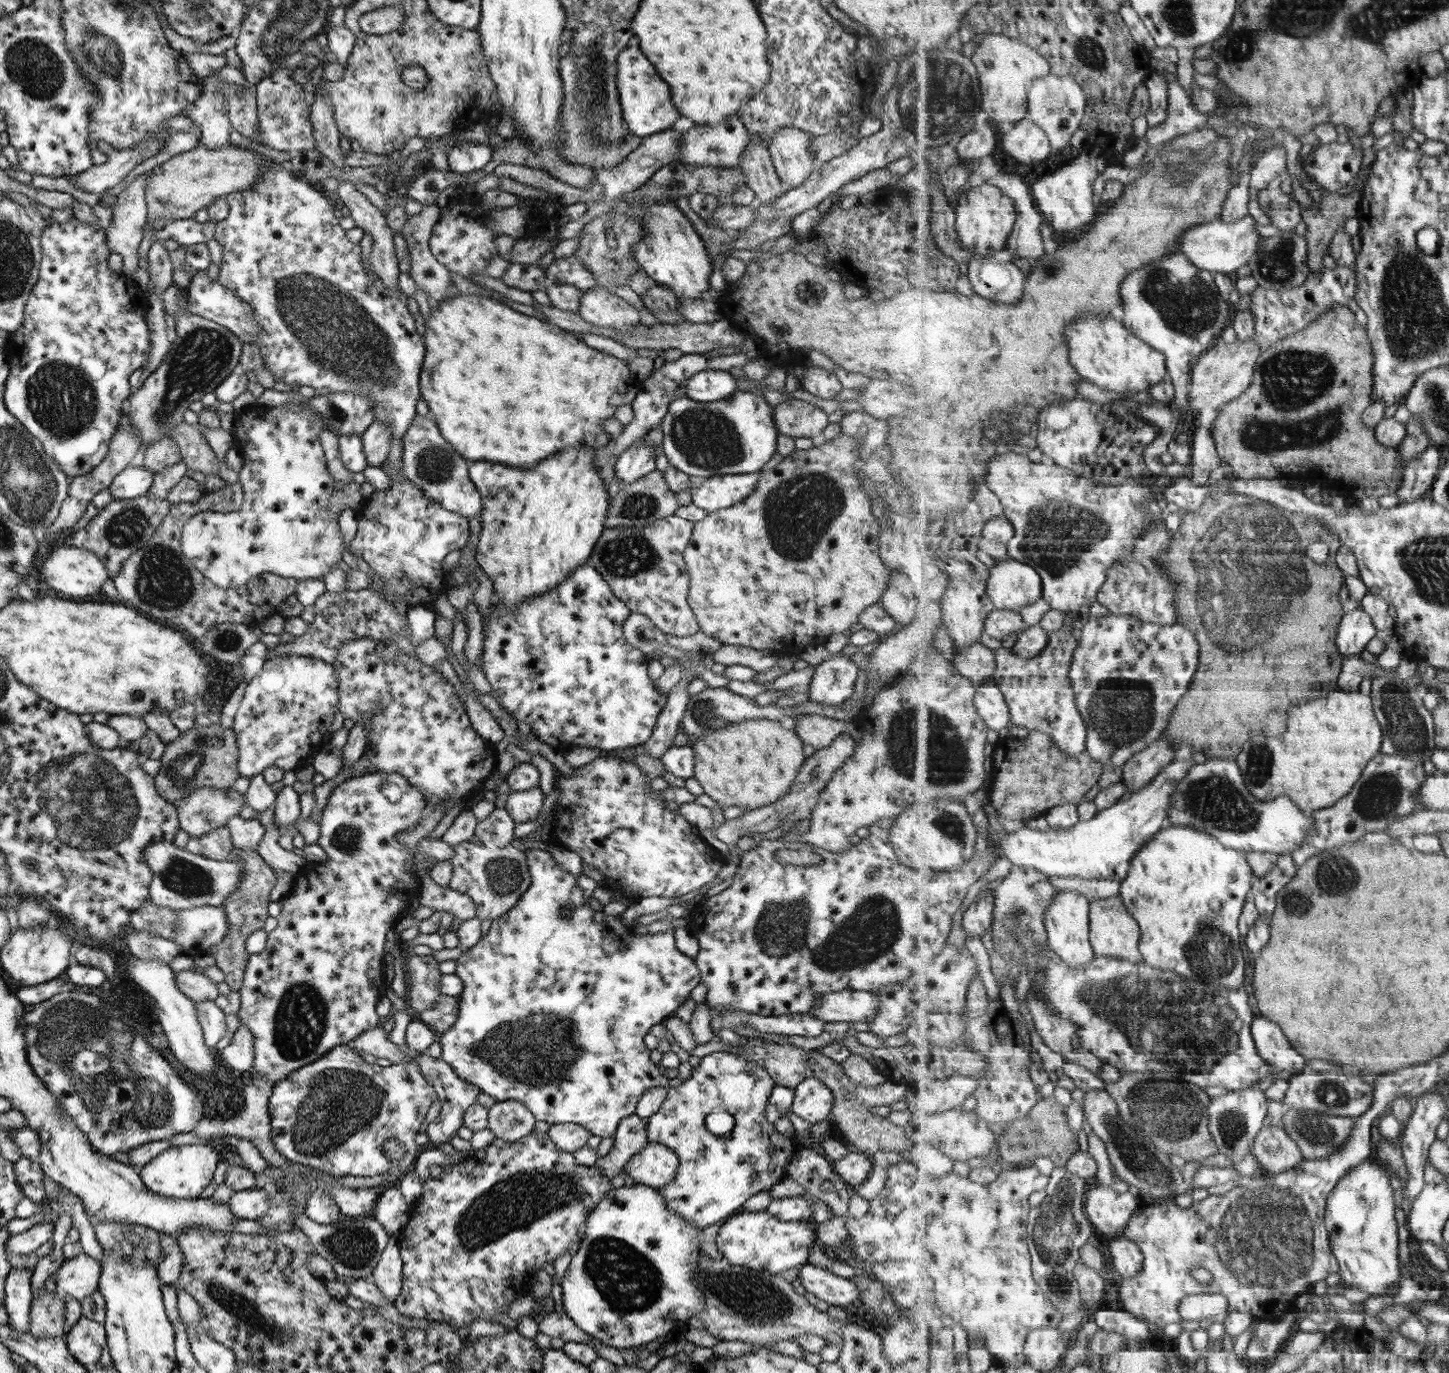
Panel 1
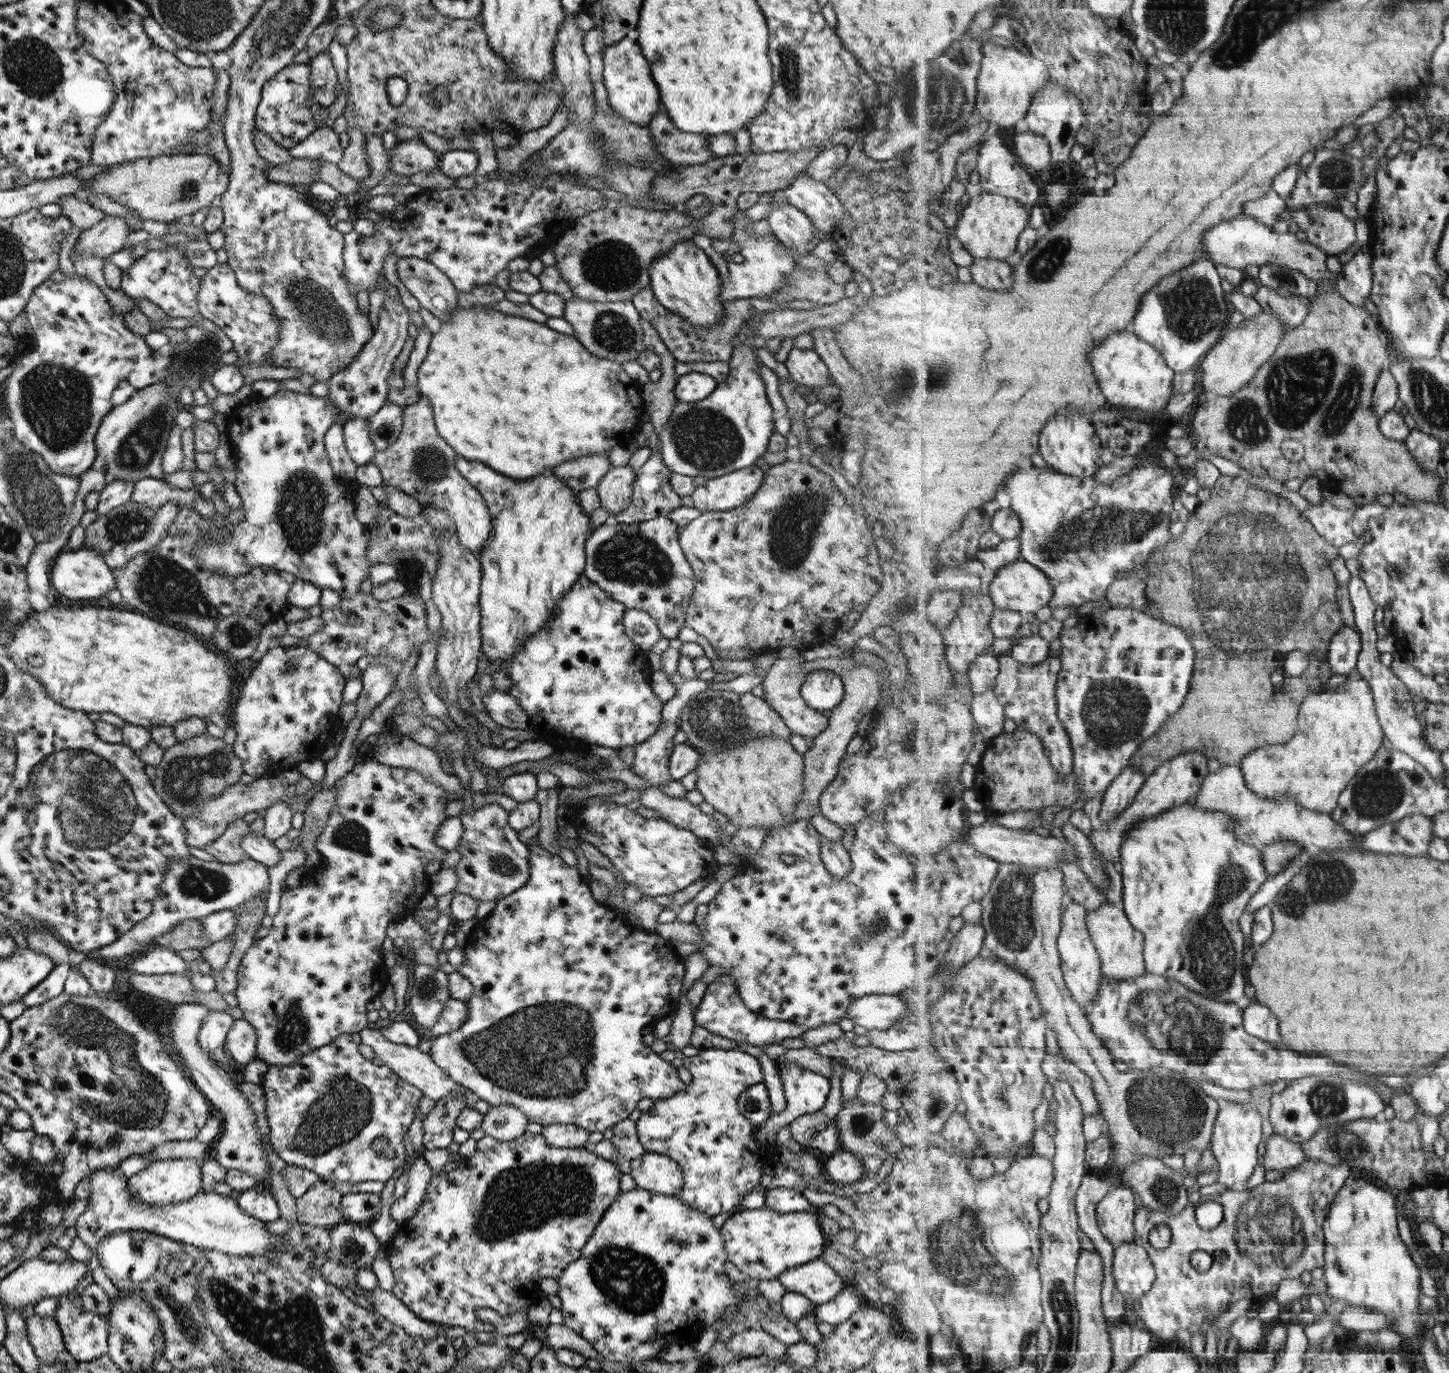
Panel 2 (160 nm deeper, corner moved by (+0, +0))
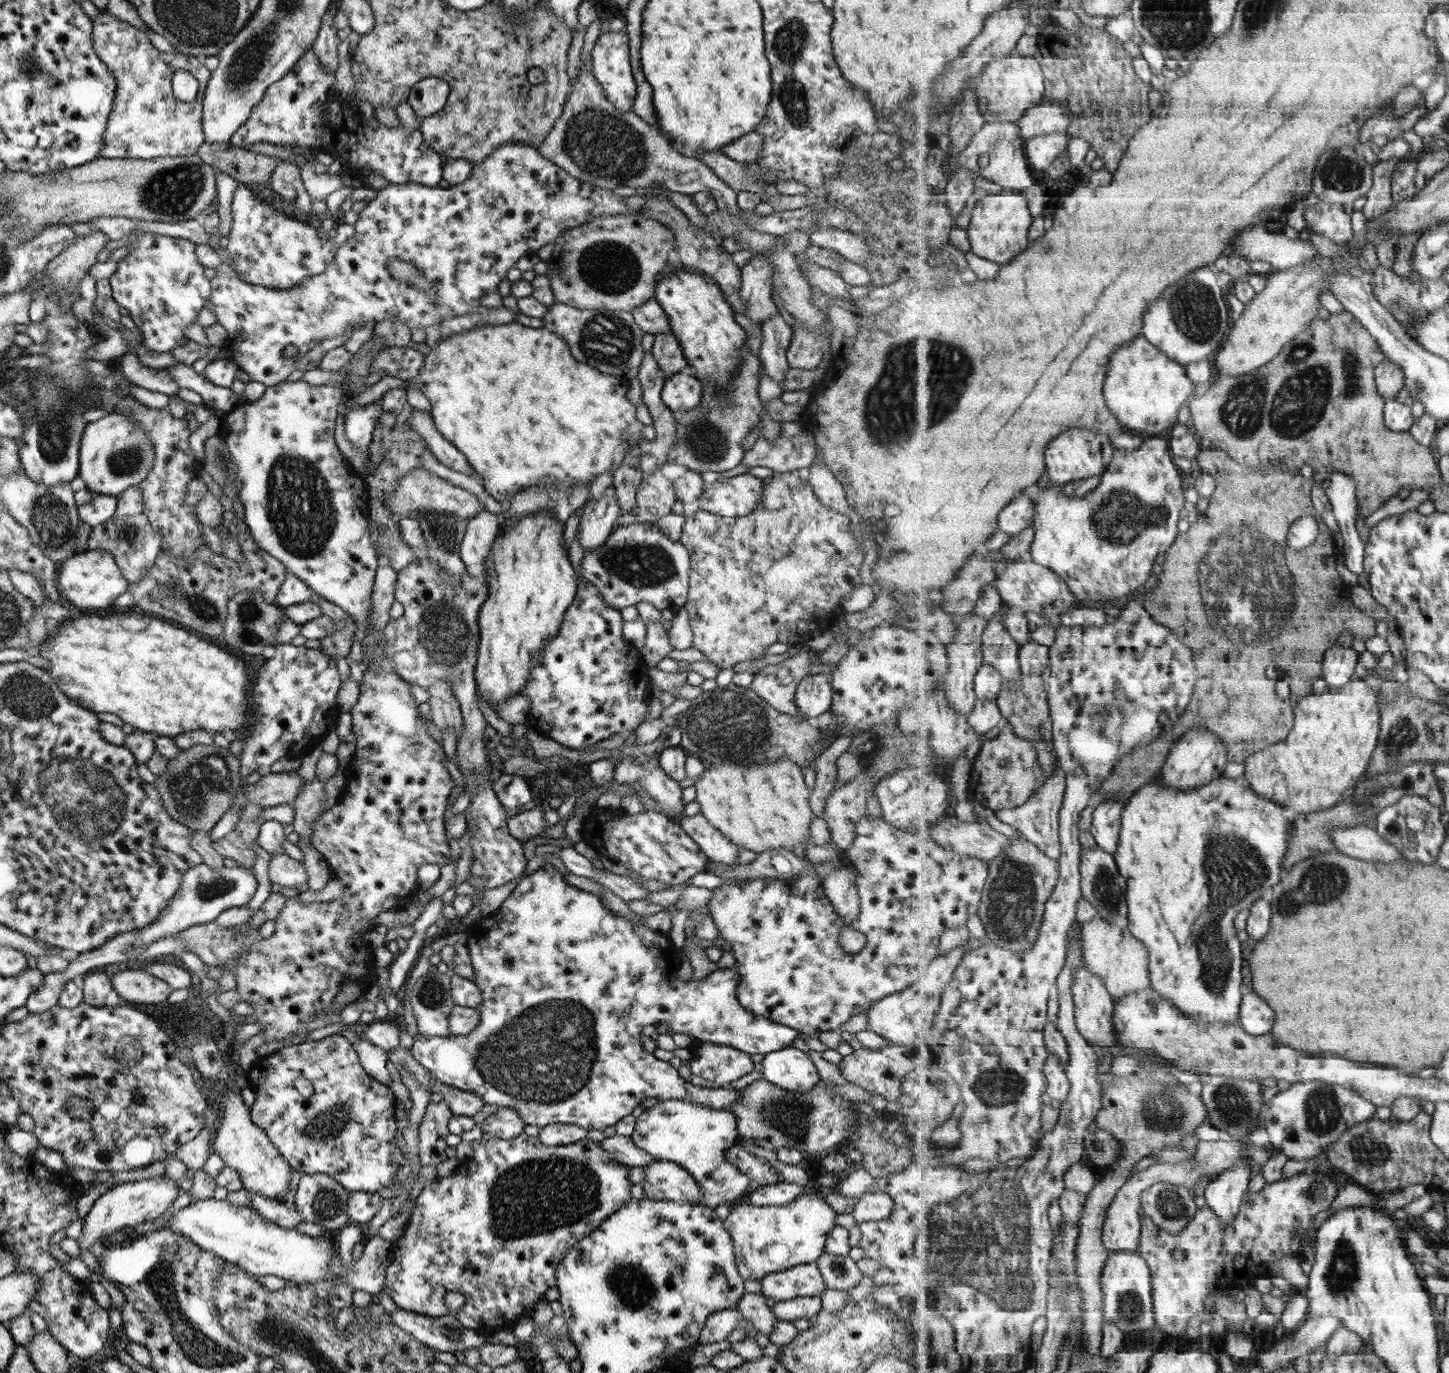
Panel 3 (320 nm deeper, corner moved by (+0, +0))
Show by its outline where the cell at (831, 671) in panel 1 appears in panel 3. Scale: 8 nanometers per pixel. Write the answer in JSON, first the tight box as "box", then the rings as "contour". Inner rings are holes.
{"box":[794,673,833,721],"contour":[[[822,673],[805,675],[797,683],[794,698],[799,715],[815,721],[817,716],[831,708],[833,691],[829,687],[829,676]]]}

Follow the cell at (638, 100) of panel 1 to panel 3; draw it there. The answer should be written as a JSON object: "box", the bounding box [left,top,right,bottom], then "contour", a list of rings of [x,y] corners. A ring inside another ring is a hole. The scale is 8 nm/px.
{"box":[590,29,636,112],"contour":[[[623,29],[618,32],[606,32],[598,35],[590,51],[590,72],[603,89],[605,98],[619,111],[632,112],[632,100],[636,93],[636,84],[631,76],[628,61],[628,38]]]}

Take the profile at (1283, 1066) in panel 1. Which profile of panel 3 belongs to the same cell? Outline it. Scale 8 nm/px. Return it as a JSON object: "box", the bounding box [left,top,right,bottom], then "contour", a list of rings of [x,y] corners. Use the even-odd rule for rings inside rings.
{"box":[1240,992,1275,1034],"contour":[[[1247,992],[1242,998],[1240,1023],[1249,1034],[1269,1034],[1275,1024],[1275,1010],[1259,994]]]}

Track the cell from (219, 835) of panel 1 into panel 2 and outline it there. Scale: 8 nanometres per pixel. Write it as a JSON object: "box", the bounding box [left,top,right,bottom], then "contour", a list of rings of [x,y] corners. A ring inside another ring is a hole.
{"box":[203,818,249,864],"contour":[[[241,818],[233,820],[221,836],[210,842],[203,850],[223,864],[247,860],[248,854],[240,847],[241,839],[247,832],[249,832],[248,824]]]}

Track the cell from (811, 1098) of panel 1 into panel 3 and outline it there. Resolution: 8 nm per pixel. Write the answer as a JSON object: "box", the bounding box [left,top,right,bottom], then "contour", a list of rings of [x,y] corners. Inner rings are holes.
{"box":[762,1046,818,1091],"contour":[[[792,1046],[763,1055],[762,1078],[788,1091],[809,1090],[818,1080],[818,1072],[806,1052]]]}

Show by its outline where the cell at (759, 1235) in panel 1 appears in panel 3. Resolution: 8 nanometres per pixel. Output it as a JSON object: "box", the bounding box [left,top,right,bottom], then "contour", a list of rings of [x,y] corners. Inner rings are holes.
{"box":[722,1190,836,1280],"contour":[[[805,1190],[793,1202],[785,1206],[752,1206],[746,1201],[738,1201],[730,1206],[729,1215],[722,1220],[726,1234],[732,1242],[733,1256],[735,1256],[736,1271],[743,1280],[759,1280],[765,1274],[774,1273],[801,1264],[814,1263],[818,1256],[824,1253],[825,1240],[829,1231],[836,1226],[835,1212],[824,1202],[823,1193]]]}

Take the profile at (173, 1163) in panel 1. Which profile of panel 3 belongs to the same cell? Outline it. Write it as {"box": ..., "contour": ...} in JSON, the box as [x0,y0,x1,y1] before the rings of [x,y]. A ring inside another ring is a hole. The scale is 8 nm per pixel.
{"box":[76,1173,181,1257],"contour":[[[166,1173],[148,1180],[120,1183],[107,1190],[105,1194],[101,1194],[93,1202],[89,1212],[82,1219],[81,1238],[76,1240],[77,1247],[79,1247],[78,1256],[80,1257],[90,1251],[97,1239],[101,1240],[103,1238],[106,1241],[112,1233],[122,1232],[125,1227],[134,1227],[157,1219],[171,1206],[180,1193],[181,1191],[177,1188],[176,1182],[168,1180]]]}

